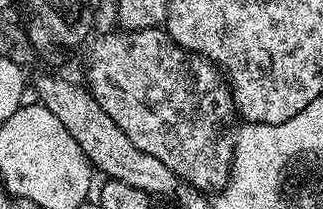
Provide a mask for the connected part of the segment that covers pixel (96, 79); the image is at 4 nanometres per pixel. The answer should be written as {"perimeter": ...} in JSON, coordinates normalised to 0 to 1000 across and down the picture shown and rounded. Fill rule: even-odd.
{"perimeter":[[[514,134],[399,139],[297,172],[269,254],[276,431],[313,517],[393,636],[402,679],[452,737],[498,761],[576,880],[628,923],[681,919],[703,885],[728,751],[734,526],[712,402],[687,335],[641,273],[585,249],[517,163]]]}

